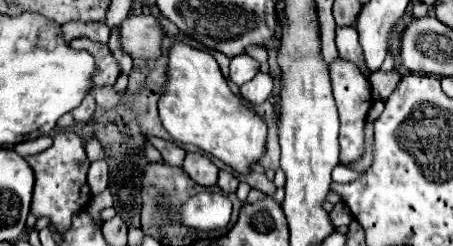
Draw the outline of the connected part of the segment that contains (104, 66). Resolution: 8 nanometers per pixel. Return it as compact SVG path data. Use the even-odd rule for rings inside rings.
M74 39L70 41L70 47L72 49L78 49L78 51L88 51L94 61L96 61L96 71L92 75L92 83L96 87L110 87L116 83L118 75L120 75L120 69L118 69L118 63L116 59L112 59L112 53L108 49L108 45L100 45L100 43L94 43L90 39Z

